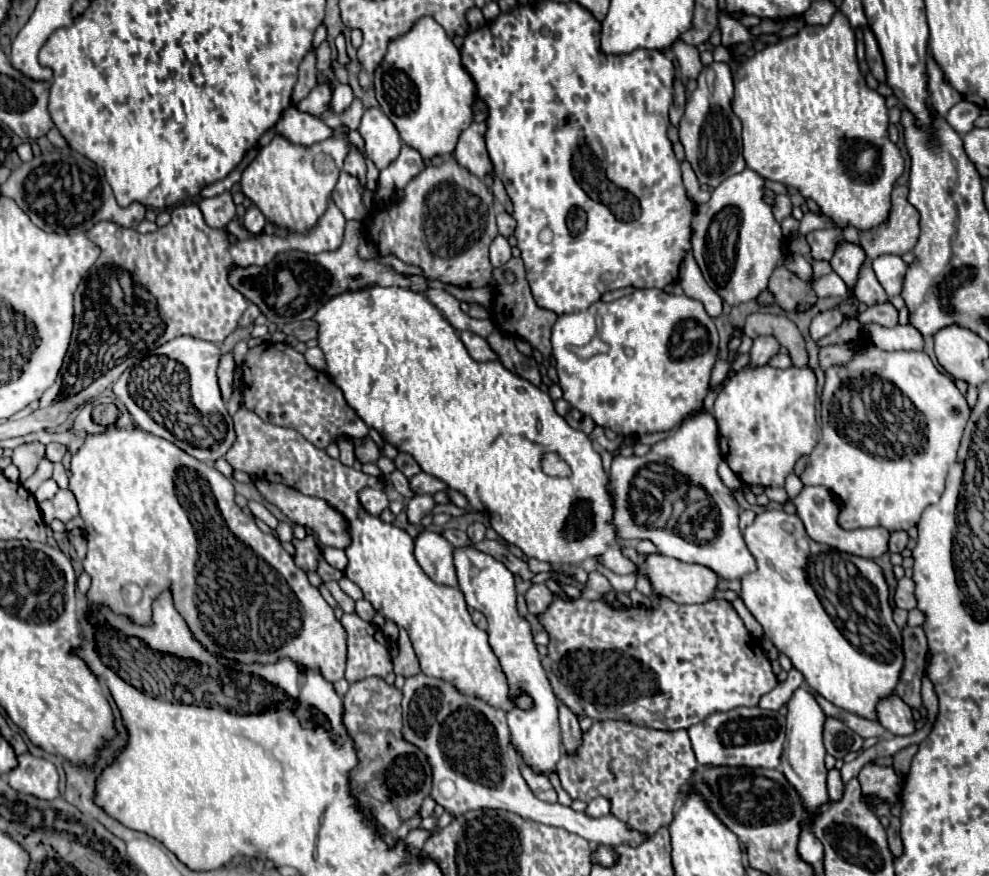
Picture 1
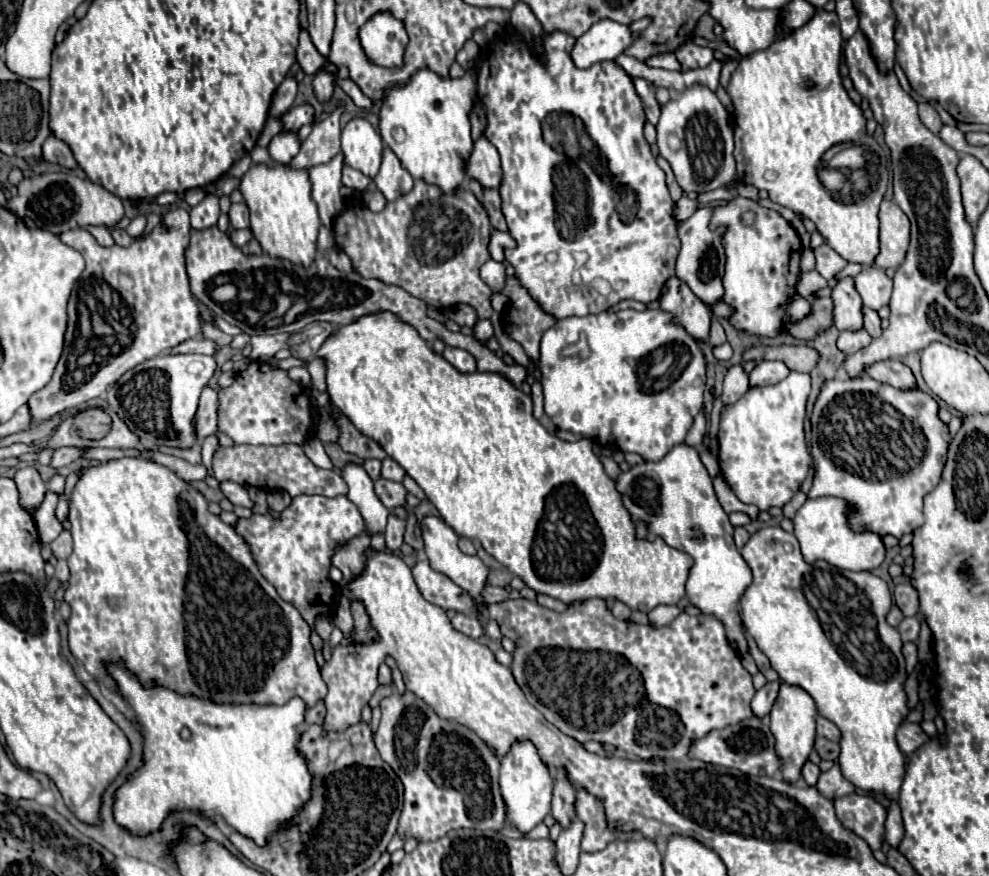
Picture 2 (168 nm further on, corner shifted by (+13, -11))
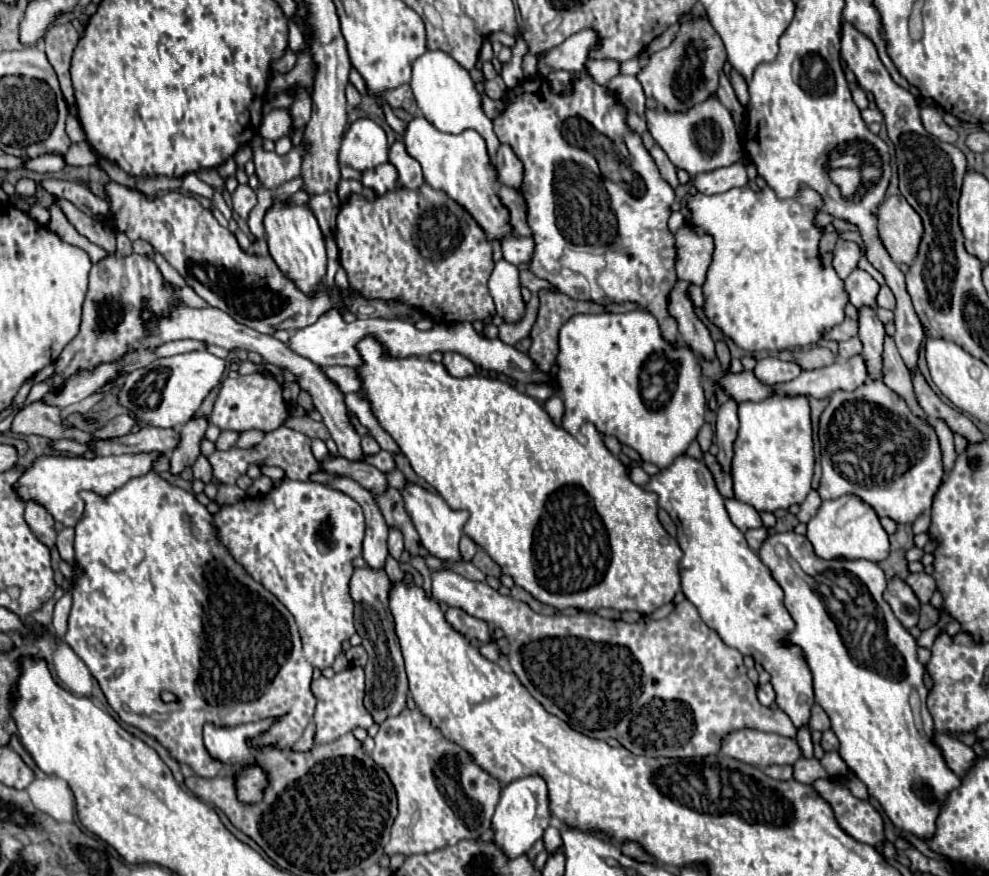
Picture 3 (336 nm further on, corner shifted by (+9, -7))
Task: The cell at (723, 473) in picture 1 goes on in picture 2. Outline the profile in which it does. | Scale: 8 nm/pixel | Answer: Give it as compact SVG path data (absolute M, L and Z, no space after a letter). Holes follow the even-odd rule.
M700 450L700 458L702 458L702 464L706 466L708 474L710 474L712 478L716 478L716 476L720 474L720 468L718 468L718 460L716 460L716 456L712 456L712 454L706 452L706 450Z

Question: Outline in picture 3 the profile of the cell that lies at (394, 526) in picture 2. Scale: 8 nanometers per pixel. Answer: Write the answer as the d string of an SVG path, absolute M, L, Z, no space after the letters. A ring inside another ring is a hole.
M390 530L390 536L388 536L388 550L390 550L390 556L392 558L400 558L402 550L404 550L404 540L402 540L402 534L398 530Z

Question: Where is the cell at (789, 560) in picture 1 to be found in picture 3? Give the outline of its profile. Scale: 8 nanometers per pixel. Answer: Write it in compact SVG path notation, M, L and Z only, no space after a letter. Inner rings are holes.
M796 532L772 534L762 544L758 556L784 590L784 606L796 622L790 642L798 644L806 654L806 662L814 674L816 702L828 714L832 730L840 740L842 760L868 786L870 796L880 802L894 828L910 832L920 840L930 840L936 834L936 818L942 802L948 798L950 790L962 784L962 780L946 766L942 750L934 744L934 722L926 708L928 688L924 684L924 666L916 658L916 640L908 630L904 630L904 626L900 626L900 622L896 622L896 616L882 598L882 592L886 590L884 572L878 564L868 560L836 558L826 562L814 554L808 538ZM778 544L786 548L786 558L776 552ZM828 568L842 568L858 576L870 590L876 606L882 610L886 642L892 648L892 656L878 658L872 668L860 668L850 658L836 622L826 606L820 604L824 600L814 600L814 588L808 578L814 578ZM914 782L928 782L932 800L916 790Z

